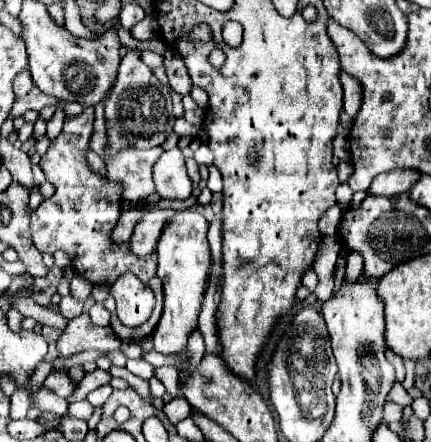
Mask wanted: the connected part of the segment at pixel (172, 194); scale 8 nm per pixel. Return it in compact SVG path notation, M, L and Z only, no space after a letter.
M178 148L168 150L158 158L154 164L154 184L162 198L188 198L192 194L192 182Z

